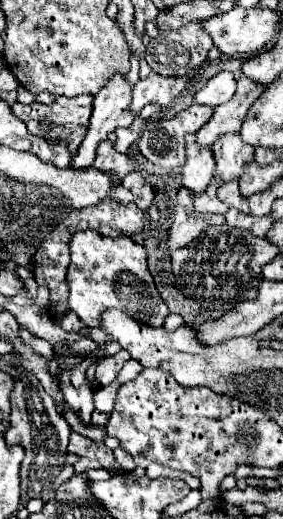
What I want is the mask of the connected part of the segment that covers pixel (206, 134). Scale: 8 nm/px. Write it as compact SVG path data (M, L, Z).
M243 74L237 76L237 92L235 96L219 104L209 118L209 122L195 134L199 146L213 146L213 142L223 134L239 134L243 118L251 104L263 94L261 86L255 86L249 78L243 78Z

